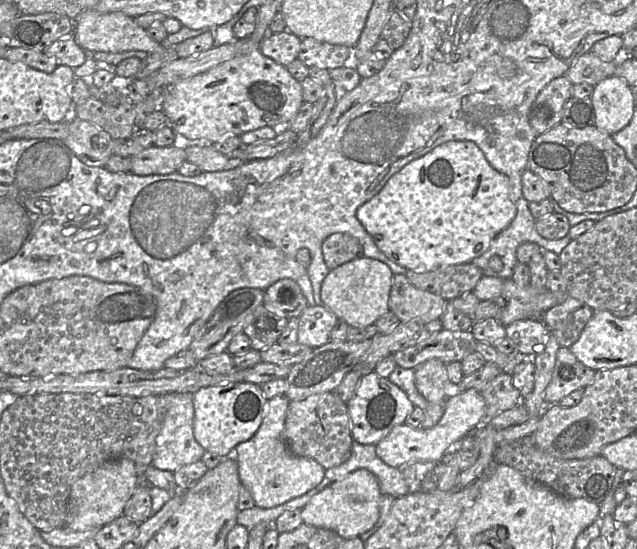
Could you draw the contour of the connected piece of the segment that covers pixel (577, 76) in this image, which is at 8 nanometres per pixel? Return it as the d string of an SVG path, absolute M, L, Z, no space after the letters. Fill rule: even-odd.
M589 51L580 56L564 74L572 84L588 83L595 86L601 80L614 75L616 62L602 61Z

